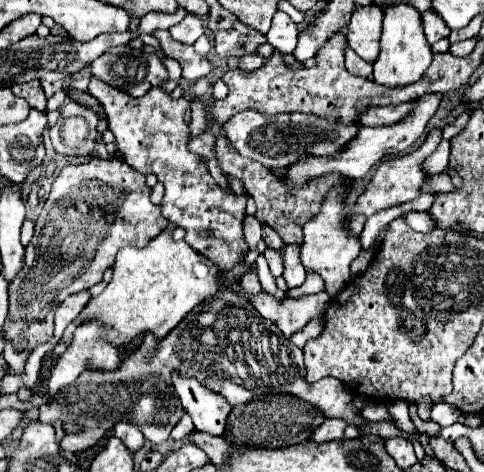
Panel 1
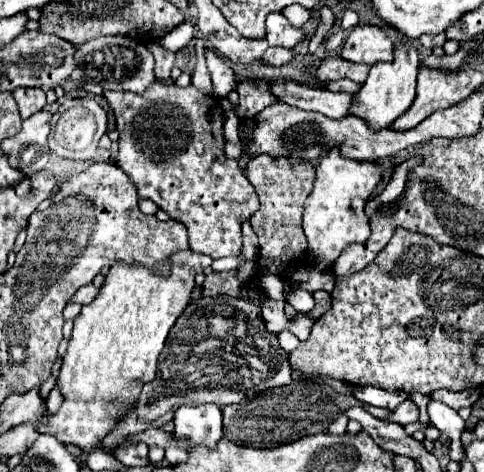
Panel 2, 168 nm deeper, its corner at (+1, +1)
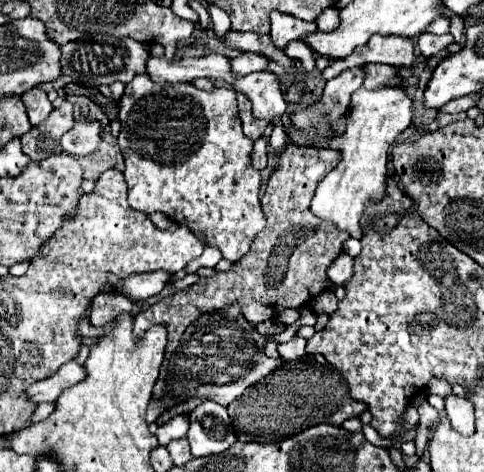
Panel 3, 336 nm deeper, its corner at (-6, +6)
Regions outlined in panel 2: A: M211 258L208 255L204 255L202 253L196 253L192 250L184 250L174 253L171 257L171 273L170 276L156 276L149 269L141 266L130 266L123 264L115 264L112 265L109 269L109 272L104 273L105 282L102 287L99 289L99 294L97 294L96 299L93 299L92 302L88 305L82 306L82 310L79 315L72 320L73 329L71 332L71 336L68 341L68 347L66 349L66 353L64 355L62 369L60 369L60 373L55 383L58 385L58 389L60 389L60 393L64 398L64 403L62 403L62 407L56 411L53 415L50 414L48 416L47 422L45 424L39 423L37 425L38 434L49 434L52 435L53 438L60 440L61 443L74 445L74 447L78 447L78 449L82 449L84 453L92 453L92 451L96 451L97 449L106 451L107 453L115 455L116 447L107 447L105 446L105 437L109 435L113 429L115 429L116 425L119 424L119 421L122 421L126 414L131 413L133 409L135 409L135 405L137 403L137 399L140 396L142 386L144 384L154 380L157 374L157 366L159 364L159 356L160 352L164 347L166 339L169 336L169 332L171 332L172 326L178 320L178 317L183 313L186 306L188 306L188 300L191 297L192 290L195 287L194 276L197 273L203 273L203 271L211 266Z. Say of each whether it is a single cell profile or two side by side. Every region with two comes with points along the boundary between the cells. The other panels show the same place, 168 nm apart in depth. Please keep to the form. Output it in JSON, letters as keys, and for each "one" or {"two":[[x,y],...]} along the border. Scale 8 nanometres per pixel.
{"A":"one"}

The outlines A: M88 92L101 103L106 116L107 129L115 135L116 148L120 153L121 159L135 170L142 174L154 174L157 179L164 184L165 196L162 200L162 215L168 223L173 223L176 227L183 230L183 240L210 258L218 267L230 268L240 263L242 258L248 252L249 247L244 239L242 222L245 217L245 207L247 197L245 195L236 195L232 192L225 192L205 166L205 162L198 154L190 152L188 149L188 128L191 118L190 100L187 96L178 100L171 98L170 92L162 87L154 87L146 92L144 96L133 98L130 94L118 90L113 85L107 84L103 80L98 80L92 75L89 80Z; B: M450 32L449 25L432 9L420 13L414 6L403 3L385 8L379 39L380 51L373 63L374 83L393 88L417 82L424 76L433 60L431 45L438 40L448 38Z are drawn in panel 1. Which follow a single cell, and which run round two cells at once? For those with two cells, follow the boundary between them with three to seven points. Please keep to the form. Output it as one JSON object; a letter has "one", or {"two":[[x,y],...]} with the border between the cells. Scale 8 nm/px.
{"A":"one","B":{"two":[[422,13],[424,38],[430,45]]}}

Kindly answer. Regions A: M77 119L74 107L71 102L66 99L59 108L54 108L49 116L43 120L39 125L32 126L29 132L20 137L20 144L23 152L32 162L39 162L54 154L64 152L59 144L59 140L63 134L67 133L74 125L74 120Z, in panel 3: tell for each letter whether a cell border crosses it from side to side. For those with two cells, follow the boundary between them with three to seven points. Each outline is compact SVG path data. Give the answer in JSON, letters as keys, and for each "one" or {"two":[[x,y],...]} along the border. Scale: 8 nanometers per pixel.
{"A":"one"}

